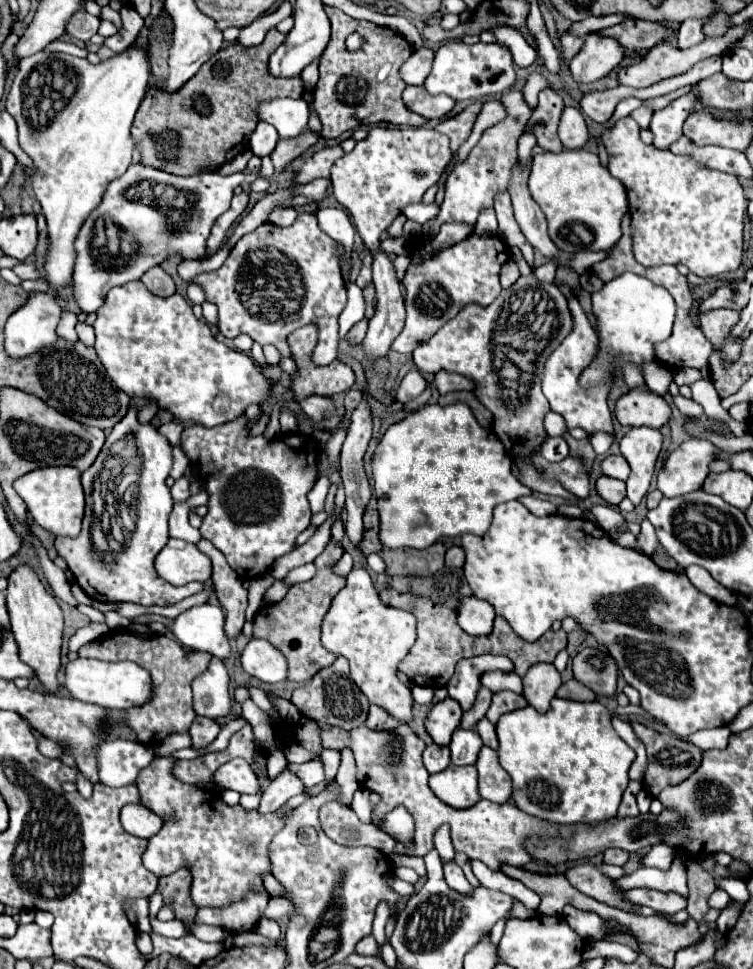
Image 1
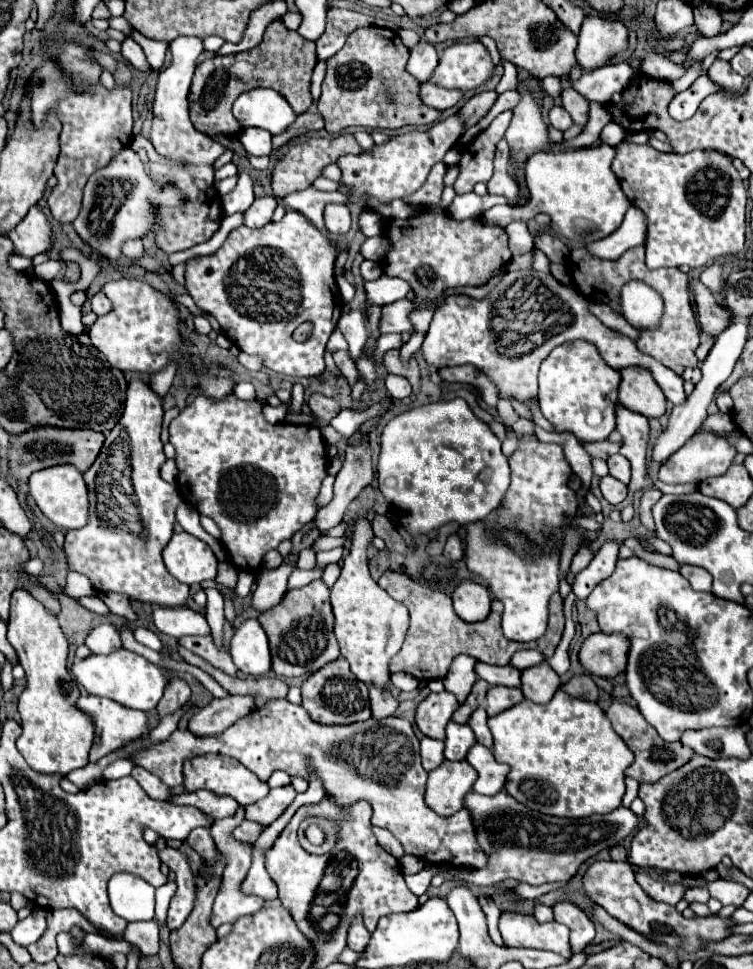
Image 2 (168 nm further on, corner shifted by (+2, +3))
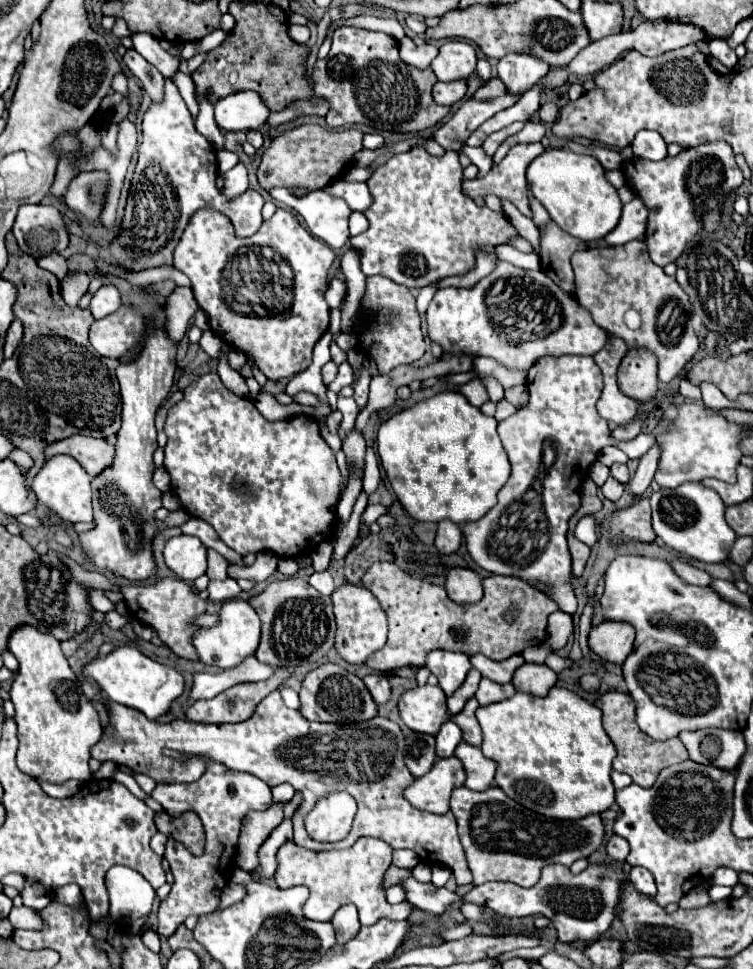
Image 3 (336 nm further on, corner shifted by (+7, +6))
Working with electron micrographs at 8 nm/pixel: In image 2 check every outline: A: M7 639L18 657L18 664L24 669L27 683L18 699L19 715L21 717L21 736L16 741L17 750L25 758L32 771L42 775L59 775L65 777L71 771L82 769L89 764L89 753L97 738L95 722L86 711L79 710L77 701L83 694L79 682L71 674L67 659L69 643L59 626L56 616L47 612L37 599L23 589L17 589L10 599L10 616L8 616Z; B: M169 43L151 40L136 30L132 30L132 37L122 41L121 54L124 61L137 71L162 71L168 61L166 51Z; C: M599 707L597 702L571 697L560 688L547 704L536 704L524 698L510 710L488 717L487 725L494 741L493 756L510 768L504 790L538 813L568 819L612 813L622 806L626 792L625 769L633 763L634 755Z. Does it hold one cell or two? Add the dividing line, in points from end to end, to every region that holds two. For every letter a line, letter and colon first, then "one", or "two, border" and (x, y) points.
A: one
B: two, border (133, 37), (141, 47), (152, 69)
C: one

